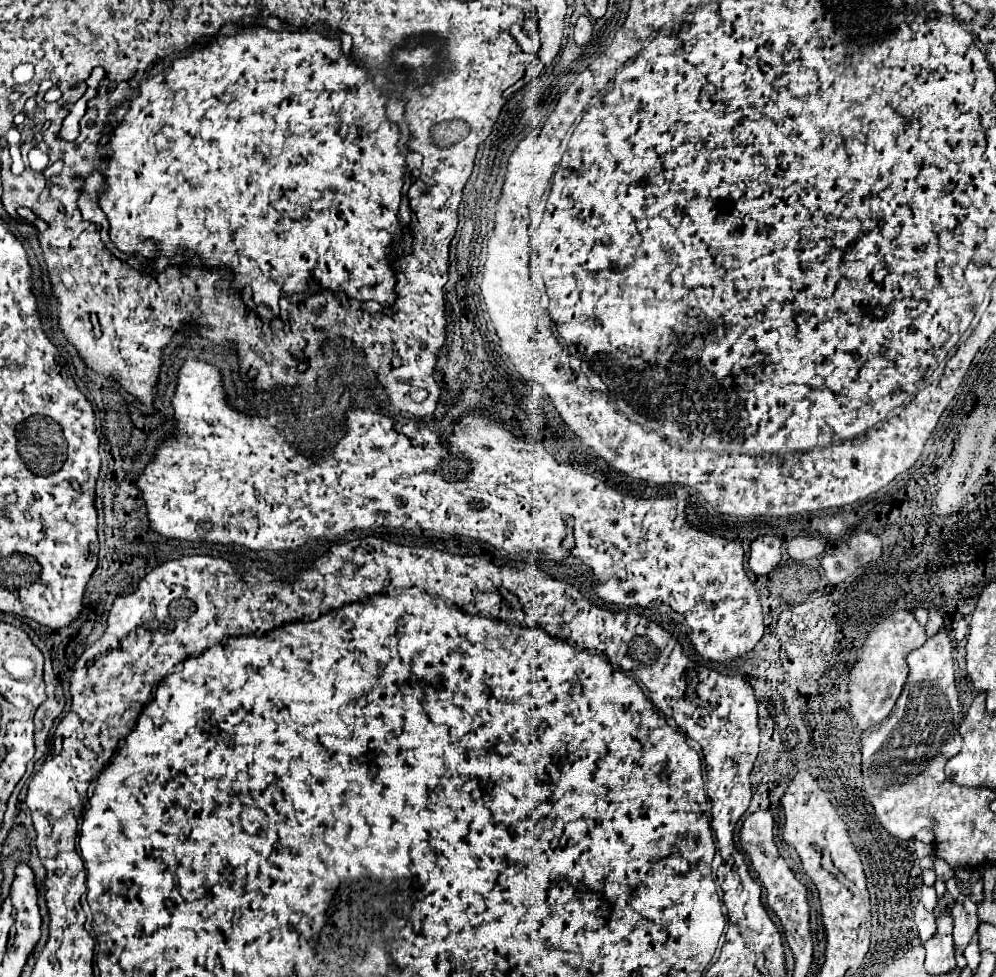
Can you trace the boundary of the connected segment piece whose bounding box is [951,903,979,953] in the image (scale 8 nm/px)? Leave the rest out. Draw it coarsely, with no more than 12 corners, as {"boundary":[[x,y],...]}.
{"boundary":[[959,903],[951,909],[955,949],[963,953],[977,933],[977,915]]}

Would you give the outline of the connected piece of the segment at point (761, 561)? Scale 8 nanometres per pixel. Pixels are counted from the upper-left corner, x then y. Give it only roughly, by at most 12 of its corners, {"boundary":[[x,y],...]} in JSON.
{"boundary":[[773,535],[751,543],[749,567],[771,573],[781,561],[781,541]]}

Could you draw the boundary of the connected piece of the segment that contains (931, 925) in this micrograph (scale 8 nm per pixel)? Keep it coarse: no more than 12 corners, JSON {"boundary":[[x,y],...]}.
{"boundary":[[917,904],[914,919],[921,941],[935,935],[935,915]]}

